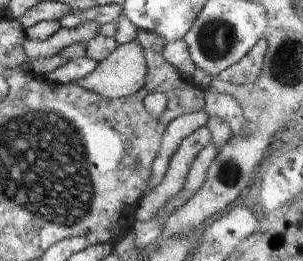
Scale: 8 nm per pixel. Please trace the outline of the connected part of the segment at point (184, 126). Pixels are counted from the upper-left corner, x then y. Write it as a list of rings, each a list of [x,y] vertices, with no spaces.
[[[202,110],[179,116],[168,124],[162,134],[158,154],[152,163],[152,176],[146,182],[148,190],[143,196],[146,196],[150,190],[154,190],[164,180],[172,155],[178,150],[181,142],[195,130],[206,127],[208,119],[209,116],[206,116]]]

